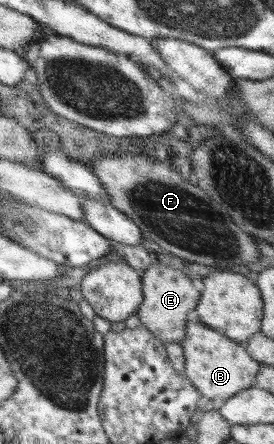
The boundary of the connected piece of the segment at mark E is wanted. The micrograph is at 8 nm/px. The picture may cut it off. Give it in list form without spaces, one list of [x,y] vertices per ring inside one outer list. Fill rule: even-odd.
[[[154,264],[142,276],[142,289],[142,302],[136,311],[141,325],[145,326],[145,329],[155,338],[159,338],[164,346],[167,343],[181,344],[183,337],[185,337],[187,320],[193,315],[194,308],[197,307],[201,295],[193,287],[193,281],[172,266]]]

